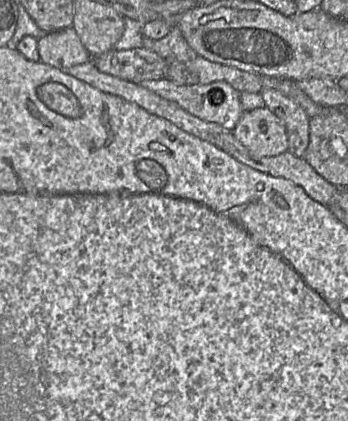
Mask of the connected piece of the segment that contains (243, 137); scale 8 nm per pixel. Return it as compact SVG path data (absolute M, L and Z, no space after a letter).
M266 106L244 111L232 132L253 156L272 157L288 151L286 129Z

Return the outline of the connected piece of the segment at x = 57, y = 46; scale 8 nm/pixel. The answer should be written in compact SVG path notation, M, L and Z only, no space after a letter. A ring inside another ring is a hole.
M72 26L37 39L40 61L55 68L66 70L92 59Z

